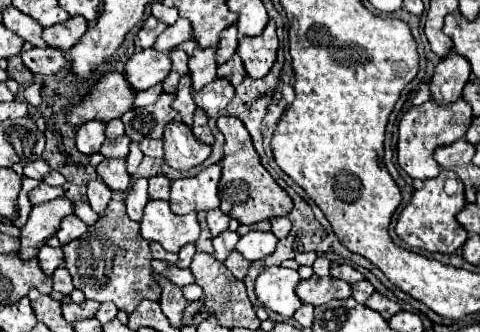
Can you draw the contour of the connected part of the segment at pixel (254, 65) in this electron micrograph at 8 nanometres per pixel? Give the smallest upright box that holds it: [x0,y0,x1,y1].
[236,20,278,78]

